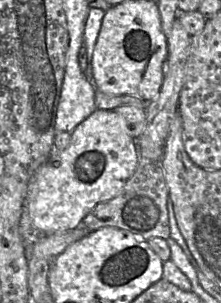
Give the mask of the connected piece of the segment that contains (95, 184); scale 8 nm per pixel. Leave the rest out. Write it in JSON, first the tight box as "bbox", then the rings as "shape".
{"bbox":[26,109,139,234],"shape":[[[96,109],[71,133],[71,141],[62,152],[56,152],[31,178],[26,193],[26,205],[35,230],[52,234],[81,225],[83,219],[98,204],[116,197],[134,174],[139,163],[136,139],[129,133],[124,118],[116,110]]]}

